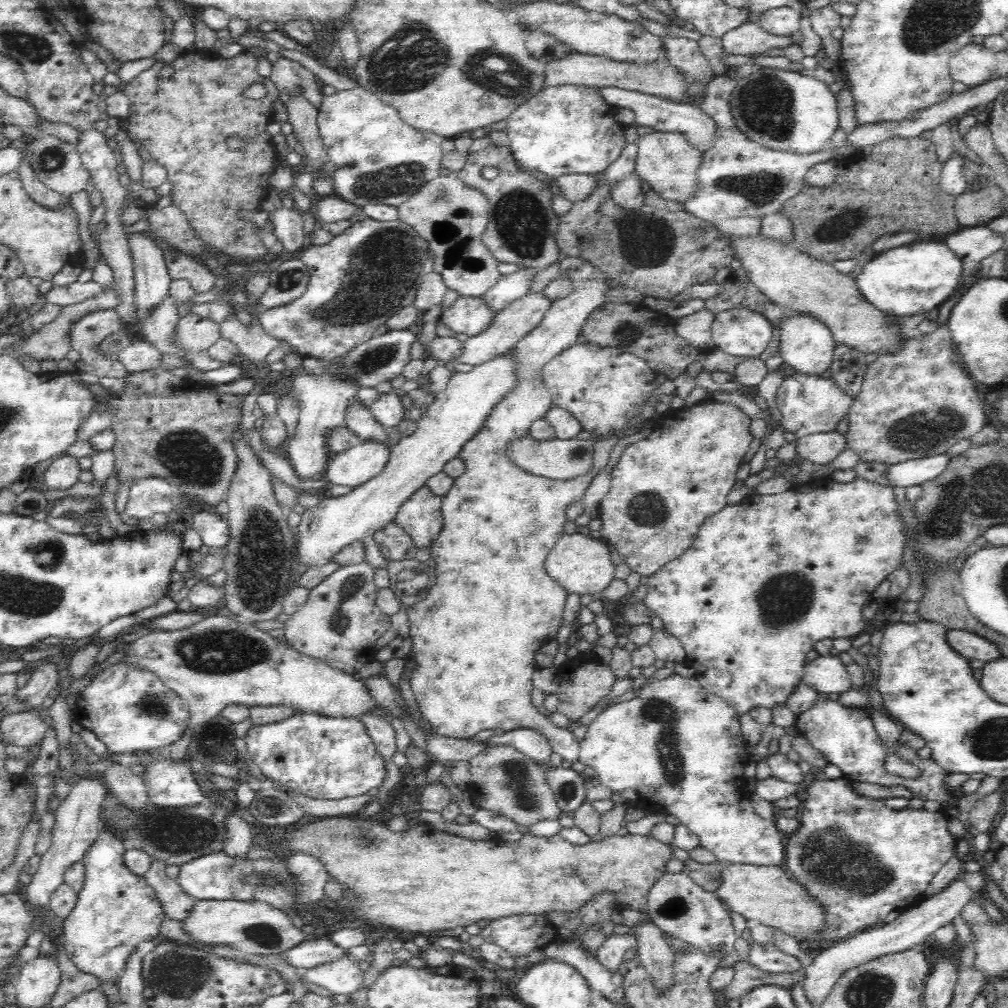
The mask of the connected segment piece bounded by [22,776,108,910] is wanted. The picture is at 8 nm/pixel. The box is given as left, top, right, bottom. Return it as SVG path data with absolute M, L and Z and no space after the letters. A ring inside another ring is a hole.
M90 778L80 779L76 784L70 786L69 797L63 802L53 805L55 813L55 825L51 834L51 845L46 854L40 857L39 867L31 882L23 891L23 897L32 908L42 908L48 904L50 895L63 888L63 876L66 866L81 860L83 854L93 840L98 836L101 826L102 805L108 795L104 782Z

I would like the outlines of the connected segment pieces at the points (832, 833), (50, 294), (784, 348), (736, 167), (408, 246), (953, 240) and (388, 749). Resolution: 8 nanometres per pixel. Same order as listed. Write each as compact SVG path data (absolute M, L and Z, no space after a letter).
M817 775L806 791L806 801L804 802L804 810L802 810L802 821L799 829L789 835L785 851L786 872L792 879L797 880L810 896L813 896L823 906L826 906L826 926L824 932L824 940L832 940L836 938L838 941L844 940L850 934L862 933L874 926L881 926L886 918L886 914L890 912L902 912L909 907L914 907L925 898L924 891L928 888L928 883L934 878L934 875L952 858L955 856L957 838L952 836L948 830L948 822L950 817L944 811L929 812L926 809L914 809L908 806L903 809L891 809L884 805L883 800L874 800L867 796L862 796L854 787L852 781L847 777L839 777L836 779L828 779L823 775Z
M94 280L85 283L75 281L74 283L61 287L52 286L52 288L43 294L44 304L57 304L58 306L67 307L78 304L83 300L94 298L103 289L103 286L100 286Z
M789 312L779 327L781 332L779 355L784 364L792 366L794 372L800 374L820 376L824 372L828 372L837 346L834 345L830 330L822 322L814 319L808 313Z
M720 74L714 76L704 90L698 105L706 116L712 118L716 132L712 144L700 151L702 160L696 172L696 192L680 202L688 215L712 224L719 234L731 239L760 235L763 218L781 213L784 204L802 192L808 168L816 162L833 158L829 147L820 152L798 155L766 148L744 136L732 117L731 94L736 85L730 76Z
M368 217L352 223L348 230L336 235L328 244L306 245L301 260L311 270L306 292L290 304L260 310L257 315L267 334L291 344L303 357L323 362L345 356L356 345L370 340L376 329L401 308L412 306L424 276L433 270L428 241L398 218L380 222Z
M987 224L959 229L942 238L948 248L964 264L962 275L969 275L984 258L992 256L1004 246L1004 233L995 232Z
M368 713L361 716L361 721L365 724L369 736L372 738L377 751L385 762L393 762L396 754L397 743L396 733L389 724L390 720L382 717L380 713Z

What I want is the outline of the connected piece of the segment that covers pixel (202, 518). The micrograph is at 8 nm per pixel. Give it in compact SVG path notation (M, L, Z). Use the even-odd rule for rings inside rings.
M197 508L197 513L190 516L188 525L198 532L204 546L224 551L229 542L229 527L225 517L214 514L214 510L204 512L204 508Z

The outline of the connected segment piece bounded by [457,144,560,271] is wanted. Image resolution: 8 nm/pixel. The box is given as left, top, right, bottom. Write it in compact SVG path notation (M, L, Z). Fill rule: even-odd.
M492 144L468 154L464 168L457 175L464 184L480 190L488 199L491 216L482 240L498 263L534 267L541 271L558 261L560 253L555 234L560 219L552 208L554 194L544 177L525 172L517 164L508 146ZM486 166L498 170L494 179L482 176L482 168Z

